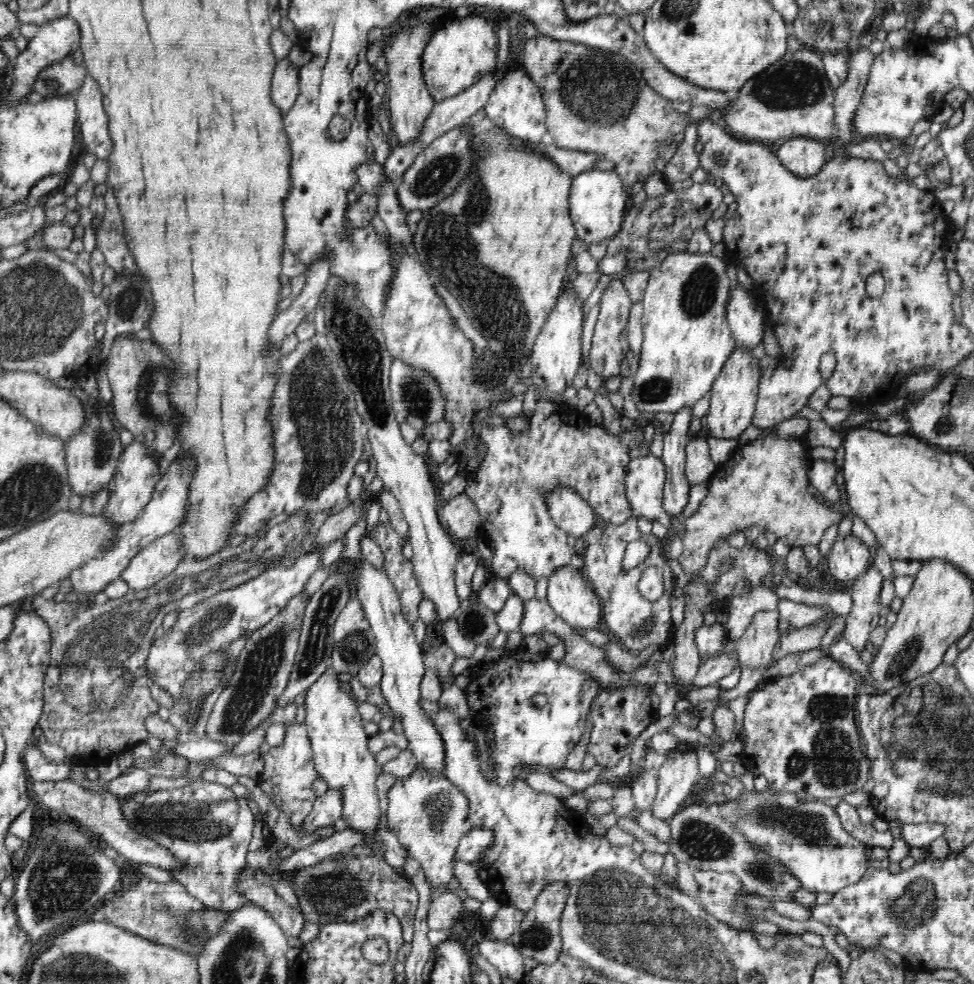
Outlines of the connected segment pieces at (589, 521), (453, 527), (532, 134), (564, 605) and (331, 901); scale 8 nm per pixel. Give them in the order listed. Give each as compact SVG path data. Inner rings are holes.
M555 486L545 492L544 503L558 528L568 535L586 538L592 528L596 513L586 499L570 487Z
M465 492L448 501L439 518L440 525L452 538L469 541L482 533L480 514Z
M519 63L514 70L506 72L497 83L494 92L490 94L490 98L484 106L486 116L494 122L496 127L500 127L513 137L530 144L538 143L547 132L546 106L542 101L542 92L538 86Z
M570 565L556 568L548 580L546 599L554 612L570 626L603 629L600 599L580 569L575 570Z
M348 851L339 853L335 857L328 856L318 864L296 871L292 875L292 880L293 890L299 901L298 908L308 922L317 926L336 921L354 922L363 919L369 912L373 913L373 910L382 909L398 917L405 941L411 942L413 939L415 914L419 903L418 891L400 871L392 869L386 863L384 854L364 857L362 861Z

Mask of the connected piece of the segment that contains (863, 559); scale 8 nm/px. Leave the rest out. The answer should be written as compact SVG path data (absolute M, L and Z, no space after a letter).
M840 534L826 562L837 586L848 588L872 566L872 551L856 536Z

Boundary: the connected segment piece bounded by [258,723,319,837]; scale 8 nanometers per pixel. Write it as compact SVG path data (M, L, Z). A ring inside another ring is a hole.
M286 723L282 744L271 747L269 753L266 753L261 757L265 767L260 774L260 780L258 781L259 786L262 788L262 791L272 799L272 802L290 818L290 824L294 827L296 834L299 836L299 834L302 833L302 837L304 837L301 826L303 825L304 818L312 812L312 807L316 800L316 796L312 792L312 782L318 780L319 777L314 768L313 750L309 734L307 733L307 727L302 723Z

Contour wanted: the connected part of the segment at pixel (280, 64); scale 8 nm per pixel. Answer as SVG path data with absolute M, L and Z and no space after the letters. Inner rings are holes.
M288 58L277 62L272 80L272 101L278 111L285 115L296 103L299 94L299 69Z

